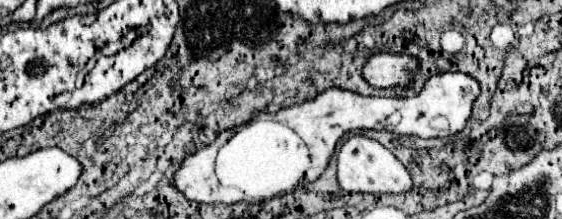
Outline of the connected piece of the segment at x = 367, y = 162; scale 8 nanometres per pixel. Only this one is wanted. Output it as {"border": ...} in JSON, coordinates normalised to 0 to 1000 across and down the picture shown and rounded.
{"border":[[[625,621],[600,712],[600,831],[614,877],[724,877],[731,804],[721,758],[671,639],[653,621]]]}

